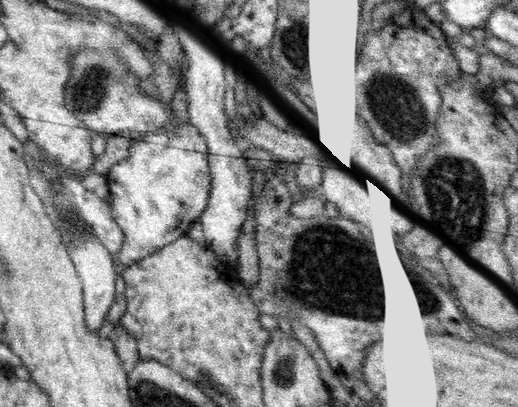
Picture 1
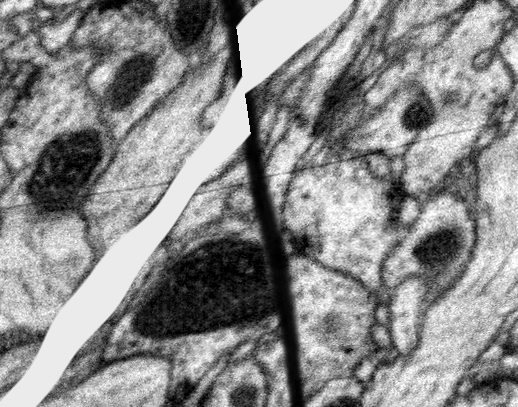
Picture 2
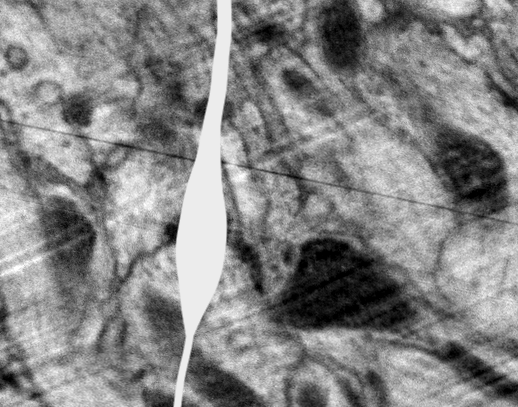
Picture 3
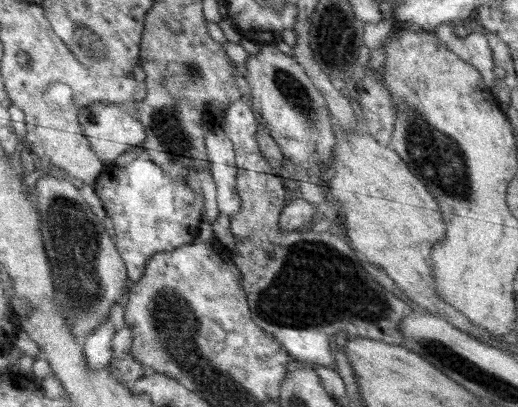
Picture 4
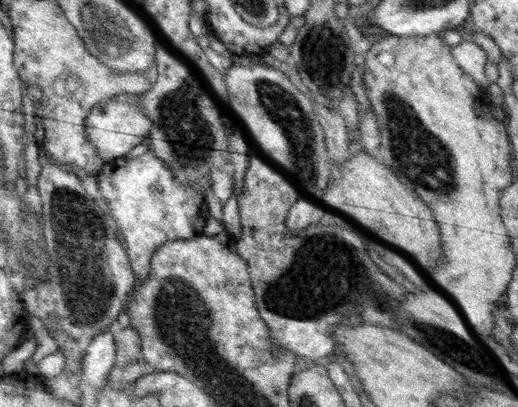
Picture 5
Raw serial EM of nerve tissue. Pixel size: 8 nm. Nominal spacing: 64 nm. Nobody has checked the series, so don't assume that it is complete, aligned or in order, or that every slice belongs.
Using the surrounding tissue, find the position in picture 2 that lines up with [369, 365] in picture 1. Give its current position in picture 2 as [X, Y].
[159, 384]

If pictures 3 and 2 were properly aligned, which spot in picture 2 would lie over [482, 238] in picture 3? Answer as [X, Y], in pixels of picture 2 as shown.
[44, 220]

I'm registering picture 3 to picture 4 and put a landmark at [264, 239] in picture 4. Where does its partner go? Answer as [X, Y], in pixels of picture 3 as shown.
[282, 240]

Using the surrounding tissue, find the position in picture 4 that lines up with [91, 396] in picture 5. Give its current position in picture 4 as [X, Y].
[85, 401]

